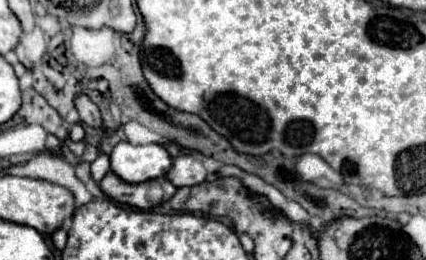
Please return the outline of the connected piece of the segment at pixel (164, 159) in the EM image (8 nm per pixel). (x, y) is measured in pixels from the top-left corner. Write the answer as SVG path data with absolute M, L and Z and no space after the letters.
M119 142L111 152L111 170L129 184L161 178L171 166L173 160L169 152L159 144L135 146L129 142Z

